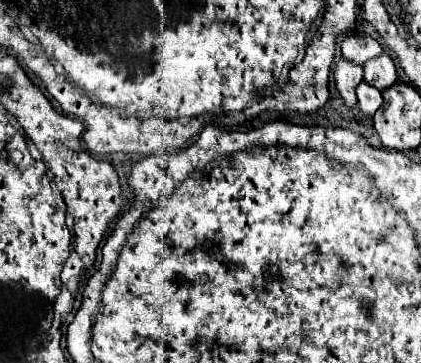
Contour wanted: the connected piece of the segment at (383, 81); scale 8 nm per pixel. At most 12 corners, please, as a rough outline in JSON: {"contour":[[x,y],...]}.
{"contour":[[390,54],[364,62],[364,80],[378,90],[398,80]]}

